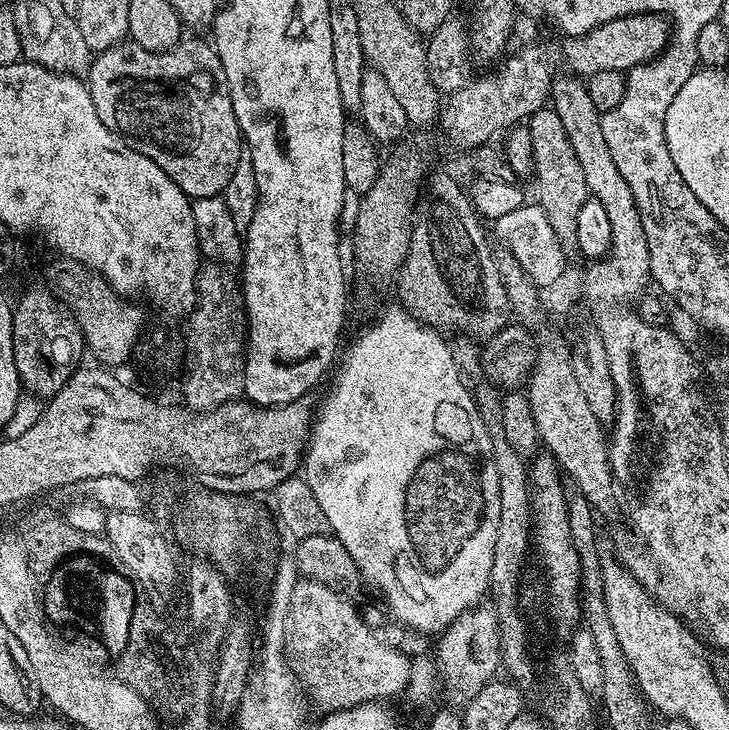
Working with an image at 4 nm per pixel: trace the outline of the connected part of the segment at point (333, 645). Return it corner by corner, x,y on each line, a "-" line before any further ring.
303,578
294,586
294,594
290,597
286,641
288,663
292,665
311,707
313,704
320,714
353,708
358,704
384,702
389,699
387,696
399,697
411,678
409,657
387,645
379,631
372,632
371,626
360,617
359,610
352,603
341,592
330,590
330,586

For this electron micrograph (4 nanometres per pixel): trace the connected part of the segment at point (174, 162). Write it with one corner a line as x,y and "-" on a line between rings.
184,38
165,52
151,52
131,42
115,44
106,49
105,52
95,53
92,65
86,73
86,83
90,98
94,102
94,110
98,110
98,118
102,118
102,126
106,126
111,132
120,135
126,142
126,146
130,146
138,154
146,154
146,158
150,158
150,162
159,166
188,197
197,200
198,198
210,198
223,193
227,183
230,182
230,176
234,173
234,168
238,164
242,133
238,118
234,114
234,102
230,98
230,90
226,82
226,70
222,70
222,62
211,43
205,42
203,44
200,40

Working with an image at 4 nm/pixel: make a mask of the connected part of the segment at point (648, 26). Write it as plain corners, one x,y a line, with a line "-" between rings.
639,12
629,16
613,16
584,31
588,30
589,32
584,32
581,36
572,36
560,44
560,56
564,59
565,66
568,67
565,69
571,75
581,78
587,78
590,74
599,74
601,70
618,70
627,73
628,69
636,64
646,64
650,60
655,60
668,47
670,20
669,17
659,12

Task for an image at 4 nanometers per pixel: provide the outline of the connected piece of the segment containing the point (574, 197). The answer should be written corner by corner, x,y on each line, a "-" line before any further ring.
545,106
538,109
534,115
528,117
526,126
530,130
530,143
534,146
535,199
546,218
550,218
550,226
554,226
554,234
558,234
561,244
575,245
578,210
582,208
582,202
590,199
582,166
578,163
578,157
570,147
570,138
566,138
566,130
553,108

